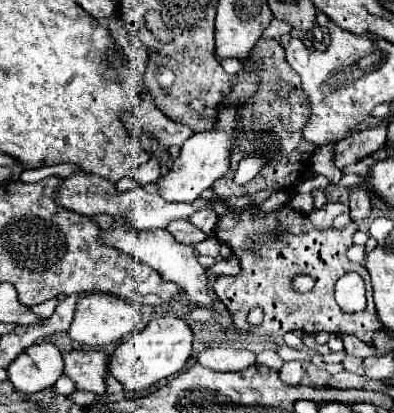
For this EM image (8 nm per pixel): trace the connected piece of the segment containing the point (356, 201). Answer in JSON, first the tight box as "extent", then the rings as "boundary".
{"extent":[350,189,372,221],"boundary":[[[354,189],[350,195],[350,217],[352,221],[364,221],[372,213],[370,205],[370,193],[366,189]]]}

